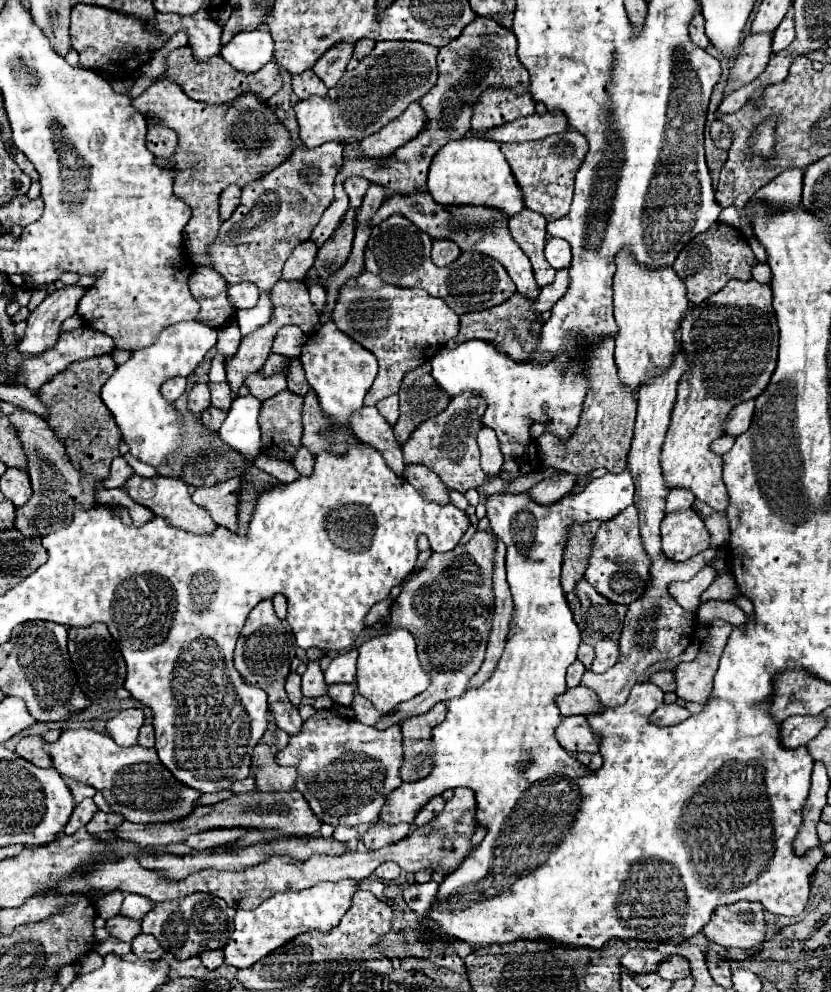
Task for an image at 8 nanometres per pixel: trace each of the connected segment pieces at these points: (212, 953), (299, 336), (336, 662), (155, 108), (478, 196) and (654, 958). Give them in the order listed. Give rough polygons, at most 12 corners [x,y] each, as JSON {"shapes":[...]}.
{"shapes":[[[204,950],[200,960],[214,970],[224,964],[222,950]],[[282,326],[272,352],[296,358],[306,334],[298,326]],[[356,650],[332,658],[326,684],[356,682]],[[158,80],[132,106],[178,134],[184,248],[208,264],[218,196],[296,148],[260,96],[188,98]],[[484,138],[438,150],[428,192],[438,204],[492,206],[514,216],[522,192]],[[675,946],[634,948],[622,956],[622,966],[632,972],[656,972]]]}

